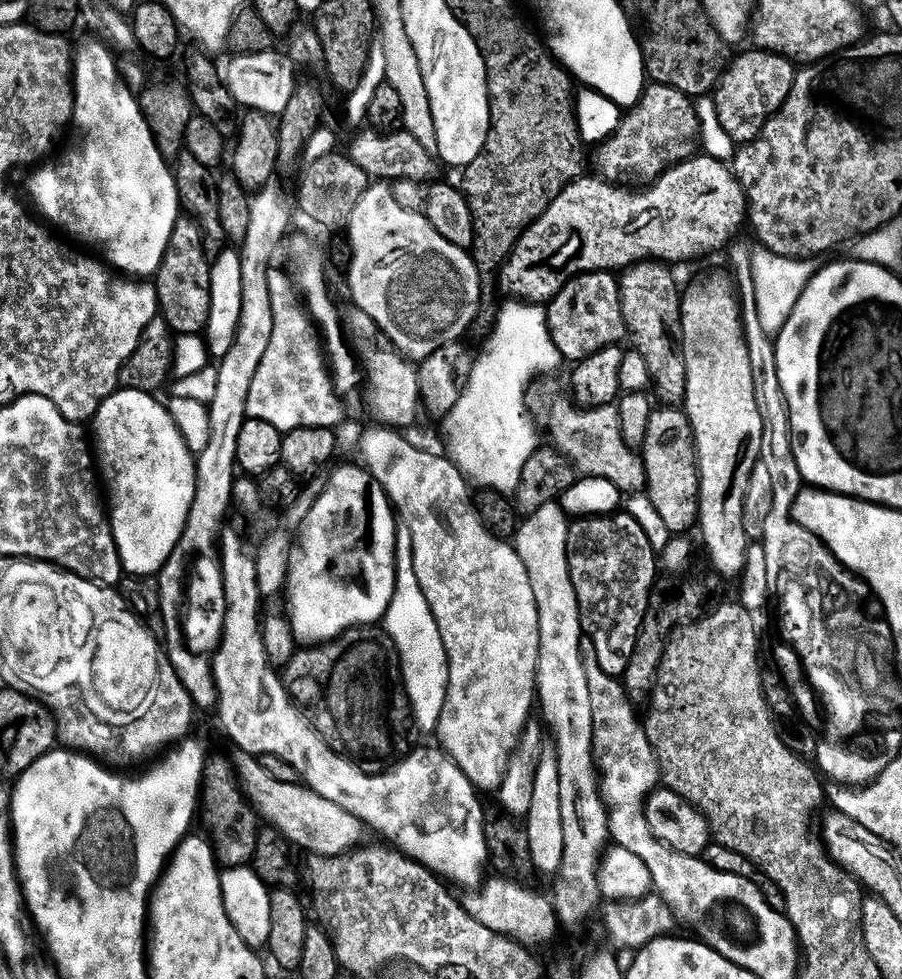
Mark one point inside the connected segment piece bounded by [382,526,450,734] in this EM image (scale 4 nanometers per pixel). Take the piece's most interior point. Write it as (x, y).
(409, 622)

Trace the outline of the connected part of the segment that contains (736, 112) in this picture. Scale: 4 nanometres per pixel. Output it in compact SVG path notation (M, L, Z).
M751 51L742 53L737 61L735 59L731 63L728 71L724 73L724 76L714 89L714 97L716 96L715 123L720 124L722 130L726 130L726 134L730 136L737 146L743 146L760 137L760 131L775 116L777 110L784 105L786 98L790 98L790 90L794 86L798 71L797 65L793 61L787 60L785 56L780 55L779 52Z

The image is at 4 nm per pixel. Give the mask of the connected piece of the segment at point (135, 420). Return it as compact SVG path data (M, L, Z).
M121 387L102 402L90 424L96 431L94 460L98 465L99 479L106 489L106 504L110 509L114 542L129 577L155 577L160 572L183 538L190 508L194 503L197 457L188 448L183 434L175 424L169 405L164 402L159 404L156 399L153 393Z

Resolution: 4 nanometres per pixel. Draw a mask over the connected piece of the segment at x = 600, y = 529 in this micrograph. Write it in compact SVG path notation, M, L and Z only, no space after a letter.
M624 510L610 516L576 518L568 525L568 565L570 578L574 582L574 594L578 594L580 621L585 637L592 640L594 650L598 650L598 662L602 670L611 676L623 677L635 652L638 632L642 629L651 590L658 577L656 564L658 568L658 552L652 549L647 530L634 517L627 516Z

